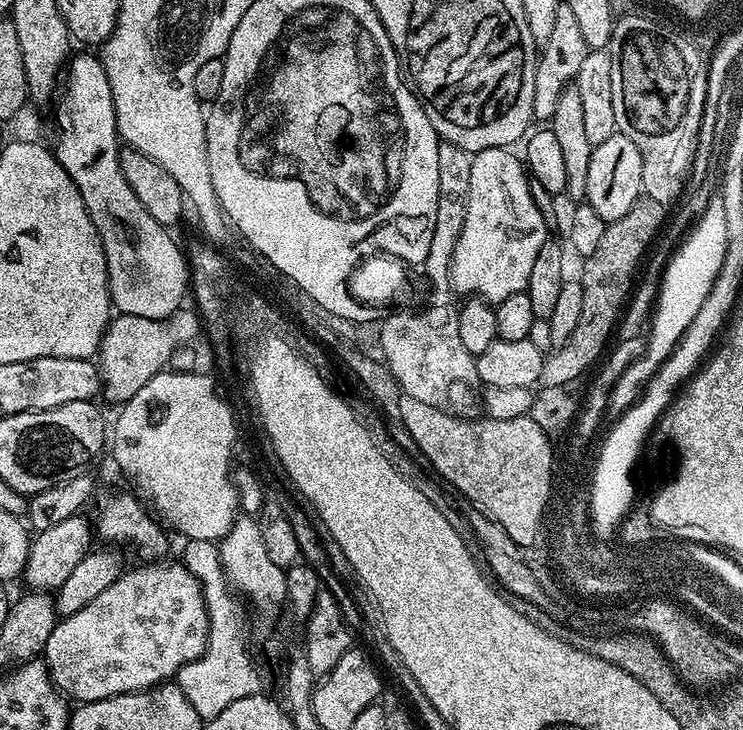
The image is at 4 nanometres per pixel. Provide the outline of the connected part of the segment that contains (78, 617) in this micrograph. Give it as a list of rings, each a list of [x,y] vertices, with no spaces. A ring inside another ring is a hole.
[[[144,562],[141,568],[129,567],[94,602],[74,614],[57,619],[54,634],[46,642],[42,659],[57,688],[65,697],[92,704],[127,692],[141,692],[171,681],[186,662],[194,662],[208,645],[208,607],[198,578],[183,562]]]

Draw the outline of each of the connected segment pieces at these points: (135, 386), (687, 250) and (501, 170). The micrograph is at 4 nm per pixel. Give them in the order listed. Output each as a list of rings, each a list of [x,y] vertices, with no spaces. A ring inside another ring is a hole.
[[[181,306],[167,320],[142,318],[129,312],[113,315],[104,331],[104,339],[100,341],[98,353],[103,399],[113,400],[116,406],[120,406],[125,400],[134,398],[150,378],[169,367],[177,349],[191,345],[199,332],[202,332],[202,321],[188,306]]]
[[[713,196],[704,213],[693,224],[687,235],[679,241],[668,267],[663,272],[659,295],[654,303],[656,317],[652,320],[648,349],[614,382],[607,406],[609,417],[619,418],[630,405],[640,399],[650,378],[664,365],[664,359],[680,343],[686,326],[694,322],[694,314],[698,314],[702,302],[706,302],[706,294],[710,294],[710,286],[714,286],[714,278],[718,278],[718,270],[722,270],[722,258],[726,254],[726,210],[720,198]]]
[[[491,148],[475,153],[470,166],[470,198],[466,206],[466,226],[462,226],[462,238],[454,248],[452,259],[452,291],[461,297],[476,297],[495,306],[510,294],[525,291],[530,282],[530,270],[538,258],[538,250],[550,239],[550,227],[534,204],[528,189],[529,175],[521,157],[508,148]]]

